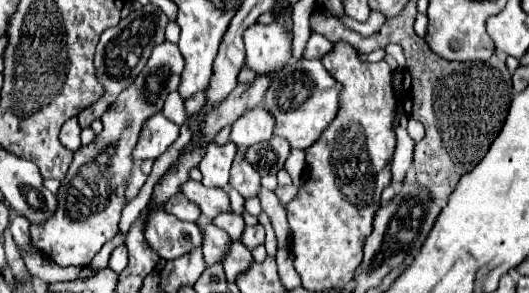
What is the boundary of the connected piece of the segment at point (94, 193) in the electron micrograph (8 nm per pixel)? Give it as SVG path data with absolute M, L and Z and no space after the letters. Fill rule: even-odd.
M171 42L155 46L147 66L137 80L119 94L115 104L101 116L103 132L81 150L75 152L67 176L61 180L57 192L57 210L39 226L31 224L31 244L39 248L59 266L87 266L93 256L117 234L121 208L125 204L125 186L131 176L133 158L131 152L137 144L143 122L153 114L159 114L167 94L177 90L183 70L183 58L179 48Z

